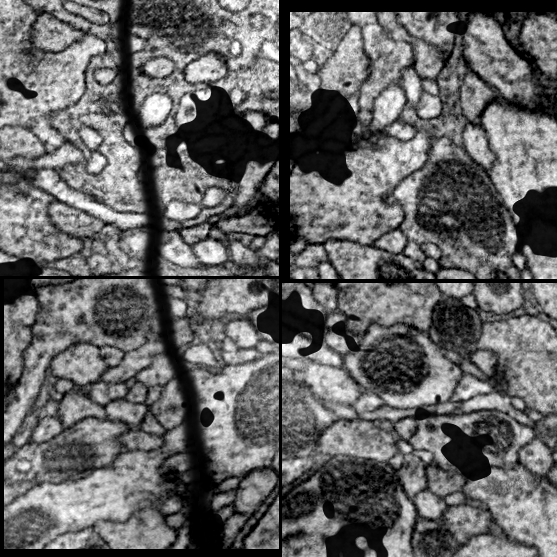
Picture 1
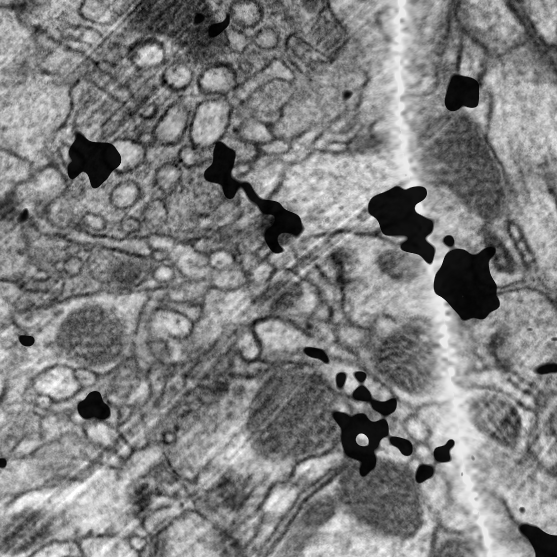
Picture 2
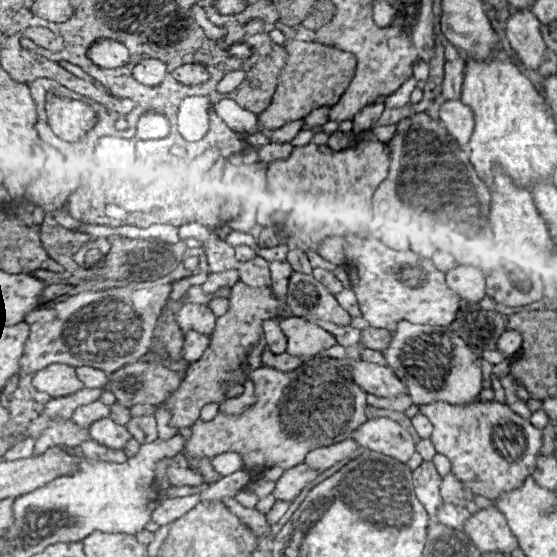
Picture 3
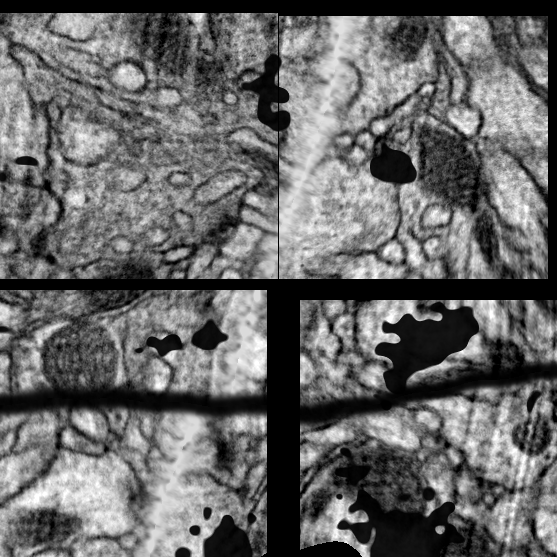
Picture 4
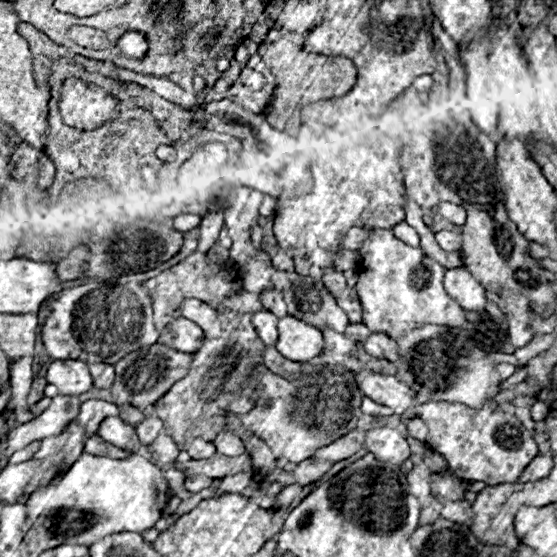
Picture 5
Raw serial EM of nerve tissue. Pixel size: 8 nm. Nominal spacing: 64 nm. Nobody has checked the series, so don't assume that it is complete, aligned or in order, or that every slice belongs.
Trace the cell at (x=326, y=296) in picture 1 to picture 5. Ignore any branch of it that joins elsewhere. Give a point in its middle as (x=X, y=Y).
(x=348, y=302)

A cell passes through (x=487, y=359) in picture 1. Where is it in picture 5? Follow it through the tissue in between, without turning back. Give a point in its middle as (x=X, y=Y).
(x=518, y=307)

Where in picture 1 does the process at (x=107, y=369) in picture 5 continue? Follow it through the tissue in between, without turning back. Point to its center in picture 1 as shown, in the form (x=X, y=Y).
(x=113, y=356)

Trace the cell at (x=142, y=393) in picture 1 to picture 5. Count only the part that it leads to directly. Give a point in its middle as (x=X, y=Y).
(x=131, y=416)

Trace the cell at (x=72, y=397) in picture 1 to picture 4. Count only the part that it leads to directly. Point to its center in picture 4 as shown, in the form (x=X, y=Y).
(x=45, y=427)

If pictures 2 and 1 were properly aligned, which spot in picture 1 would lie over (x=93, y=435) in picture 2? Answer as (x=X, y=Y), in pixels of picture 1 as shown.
(x=117, y=418)

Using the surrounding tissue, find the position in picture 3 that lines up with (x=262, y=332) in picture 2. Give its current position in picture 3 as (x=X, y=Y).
(x=288, y=328)

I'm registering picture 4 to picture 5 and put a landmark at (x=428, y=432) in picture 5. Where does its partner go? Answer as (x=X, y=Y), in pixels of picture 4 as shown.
(x=441, y=426)

